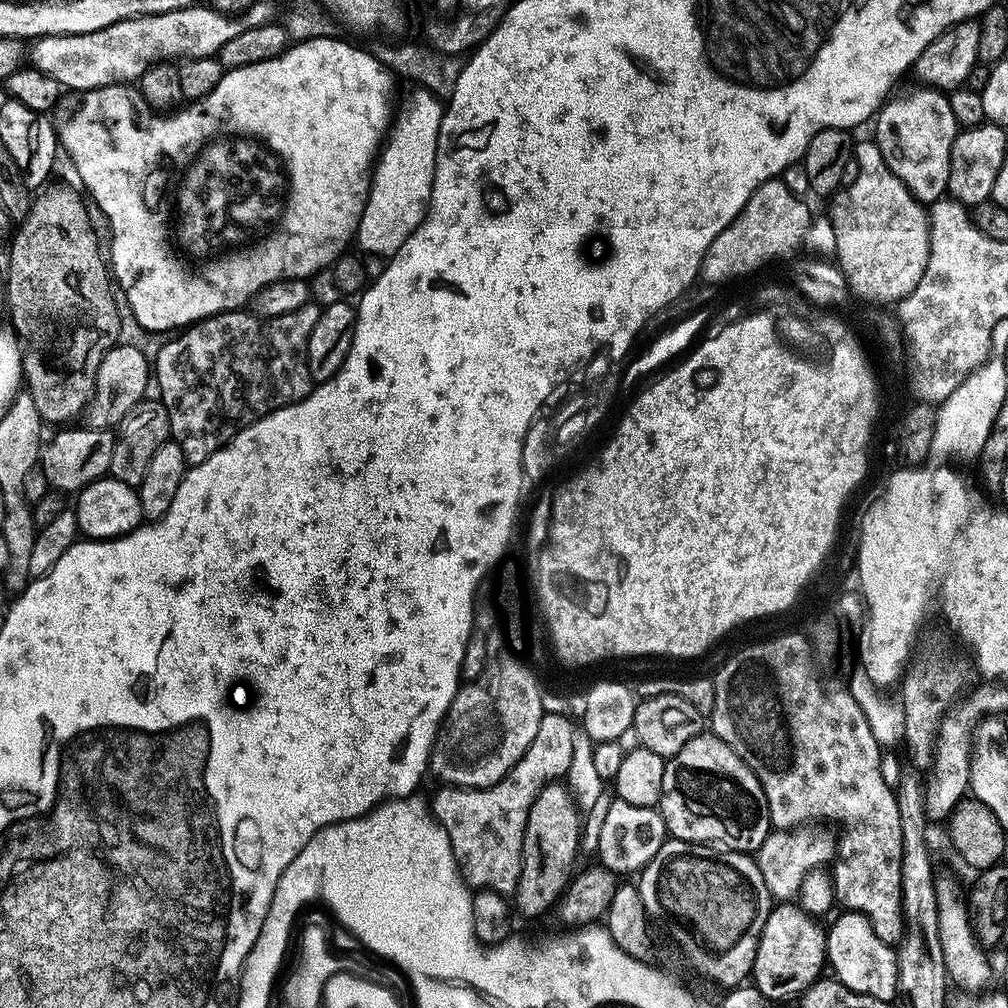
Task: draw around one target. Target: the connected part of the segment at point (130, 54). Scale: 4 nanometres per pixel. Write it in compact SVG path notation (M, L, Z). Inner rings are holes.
M253 2L239 14L217 12L211 6L189 6L166 14L114 22L114 26L94 30L94 34L44 36L31 45L30 64L42 70L42 74L50 74L50 78L57 80L65 89L73 88L76 94L83 94L111 84L139 81L140 76L156 64L215 57L230 38L242 34L242 30L254 30L254 26L262 26L272 19L271 10L260 2Z

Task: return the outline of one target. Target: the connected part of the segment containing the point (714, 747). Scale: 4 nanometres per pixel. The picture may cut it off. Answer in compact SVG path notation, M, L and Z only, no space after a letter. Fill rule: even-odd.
M701 734L690 738L678 754L667 757L662 774L662 803L658 811L667 821L666 828L677 840L692 840L696 844L710 844L730 852L754 854L773 831L766 794L754 774L751 763L743 760L724 736Z

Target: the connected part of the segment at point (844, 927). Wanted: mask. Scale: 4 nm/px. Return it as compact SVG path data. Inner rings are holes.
M851 910L841 911L841 916L826 932L826 960L833 968L835 979L858 994L866 994L870 998L895 1001L898 996L900 982L896 952L893 945L882 942L878 934L874 934L874 926L867 916Z

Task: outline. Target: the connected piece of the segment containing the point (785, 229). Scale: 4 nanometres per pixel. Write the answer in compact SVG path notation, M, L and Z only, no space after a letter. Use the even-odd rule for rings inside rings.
M783 179L767 180L762 186L758 186L750 202L742 206L740 220L723 236L716 236L714 242L710 242L704 273L711 280L721 280L733 273L748 271L748 268L755 267L770 256L788 252L800 239L801 232L804 232L805 213L810 208L802 201L804 200L799 195L787 188Z

